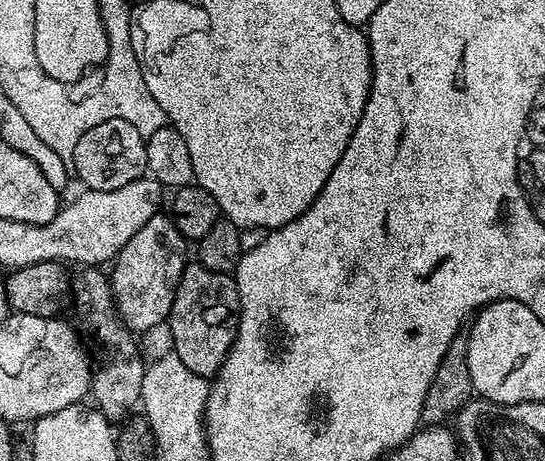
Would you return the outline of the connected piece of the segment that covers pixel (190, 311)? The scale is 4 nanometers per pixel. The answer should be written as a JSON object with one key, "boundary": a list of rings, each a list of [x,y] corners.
{"boundary":[[[198,260],[188,261],[177,284],[170,326],[171,338],[175,341],[173,353],[181,358],[190,372],[208,380],[214,379],[231,345],[235,343],[239,327],[239,293],[234,277],[230,274],[214,274]]]}

